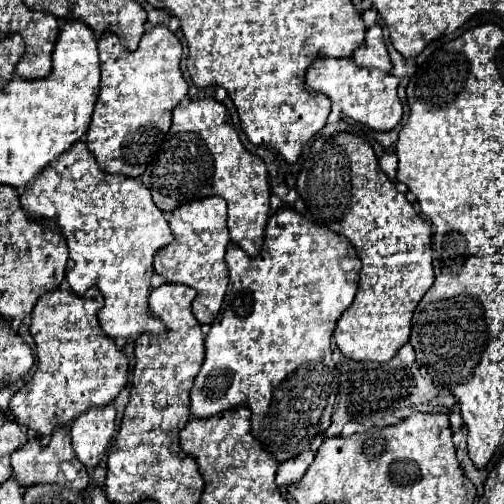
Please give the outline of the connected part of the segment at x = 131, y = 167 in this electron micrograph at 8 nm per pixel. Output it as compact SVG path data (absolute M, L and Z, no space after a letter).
M156 25L142 35L136 51L128 51L116 35L104 33L98 39L98 53L102 81L86 145L102 171L140 177L172 125L172 109L188 93L180 71L180 39L166 25Z

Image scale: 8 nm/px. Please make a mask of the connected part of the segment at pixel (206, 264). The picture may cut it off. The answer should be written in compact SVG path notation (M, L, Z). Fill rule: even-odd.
M204 197L182 203L170 213L170 227L174 241L156 251L154 271L170 283L182 283L196 289L198 295L194 299L192 311L204 327L210 327L222 307L222 299L228 287L228 267L224 261L224 253L230 243L226 227L226 201L222 197Z

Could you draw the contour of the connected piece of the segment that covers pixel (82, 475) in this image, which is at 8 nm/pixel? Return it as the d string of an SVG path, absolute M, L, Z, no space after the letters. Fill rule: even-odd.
M58 425L56 431L52 433L52 439L48 445L40 445L40 439L32 437L28 443L24 443L20 449L16 449L12 453L12 469L14 469L14 477L20 481L22 489L26 489L28 485L36 485L36 483L58 483L58 485L70 485L72 489L82 491L90 483L90 475L88 475L86 467L74 455L68 425Z

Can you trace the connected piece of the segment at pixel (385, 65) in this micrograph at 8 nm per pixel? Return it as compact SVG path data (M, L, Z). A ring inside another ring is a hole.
M374 23L366 31L366 39L360 43L356 53L352 53L352 59L360 67L376 67L382 71L392 71L392 63L382 39L382 27Z

